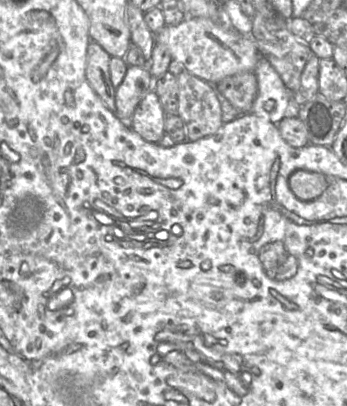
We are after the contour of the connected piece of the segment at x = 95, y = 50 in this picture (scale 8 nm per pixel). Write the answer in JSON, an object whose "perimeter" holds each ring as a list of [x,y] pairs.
{"perimeter":[[[95,41],[86,47],[86,78],[104,105],[115,114],[115,88],[110,76],[111,56]]]}

